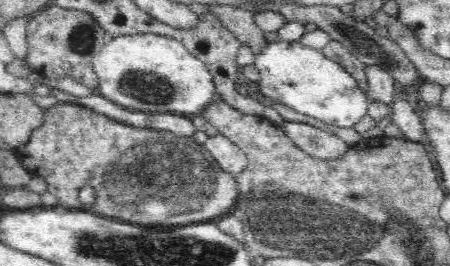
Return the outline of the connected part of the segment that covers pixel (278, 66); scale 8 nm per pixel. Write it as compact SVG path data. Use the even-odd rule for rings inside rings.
M276 41L268 42L256 55L255 66L259 71L258 87L262 94L278 103L304 113L304 116L314 117L328 125L340 128L354 128L368 112L368 96L360 89L358 82L342 65L328 59L321 50L306 47L300 42Z

